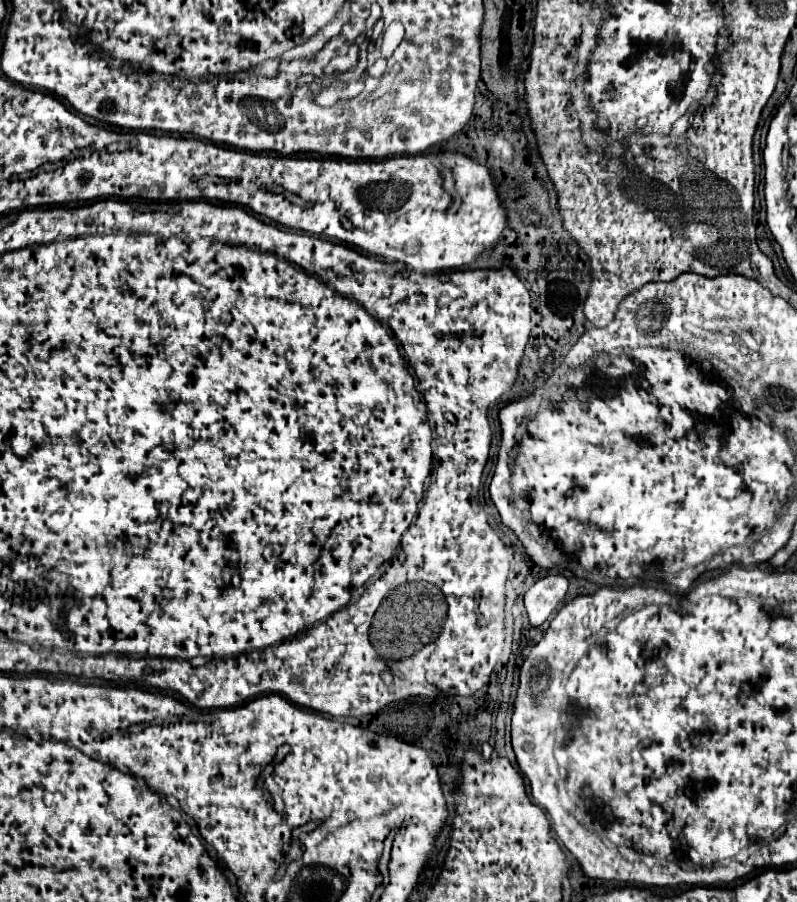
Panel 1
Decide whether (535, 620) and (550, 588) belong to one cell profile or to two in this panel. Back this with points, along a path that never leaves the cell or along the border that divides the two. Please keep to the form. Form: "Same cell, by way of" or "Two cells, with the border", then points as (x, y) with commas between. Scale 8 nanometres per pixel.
Same cell, by way of (552, 605)

